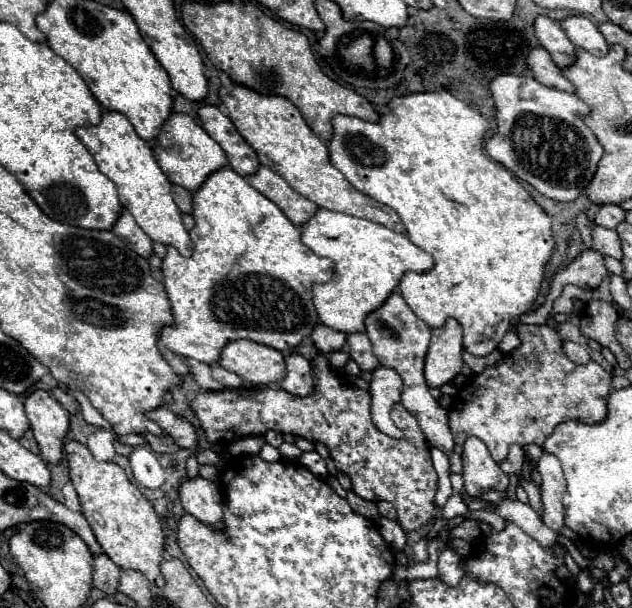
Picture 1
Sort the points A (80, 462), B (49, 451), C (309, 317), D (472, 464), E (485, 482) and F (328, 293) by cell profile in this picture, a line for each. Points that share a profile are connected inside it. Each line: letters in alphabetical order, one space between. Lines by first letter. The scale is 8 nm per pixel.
A
B
C
D E
F

